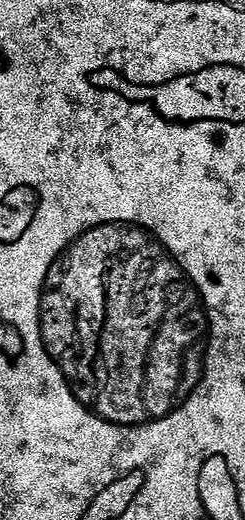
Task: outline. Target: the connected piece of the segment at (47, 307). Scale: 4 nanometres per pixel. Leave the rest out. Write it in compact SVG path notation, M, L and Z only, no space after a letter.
M108 223L102 227L92 227L84 235L80 235L51 265L41 297L41 336L47 353L59 365L59 369L69 380L73 395L84 407L88 407L94 415L108 423L118 423L120 427L141 427L145 423L154 423L156 419L167 418L200 383L207 346L207 312L201 302L201 294L190 283L189 276L148 231L136 225Z

